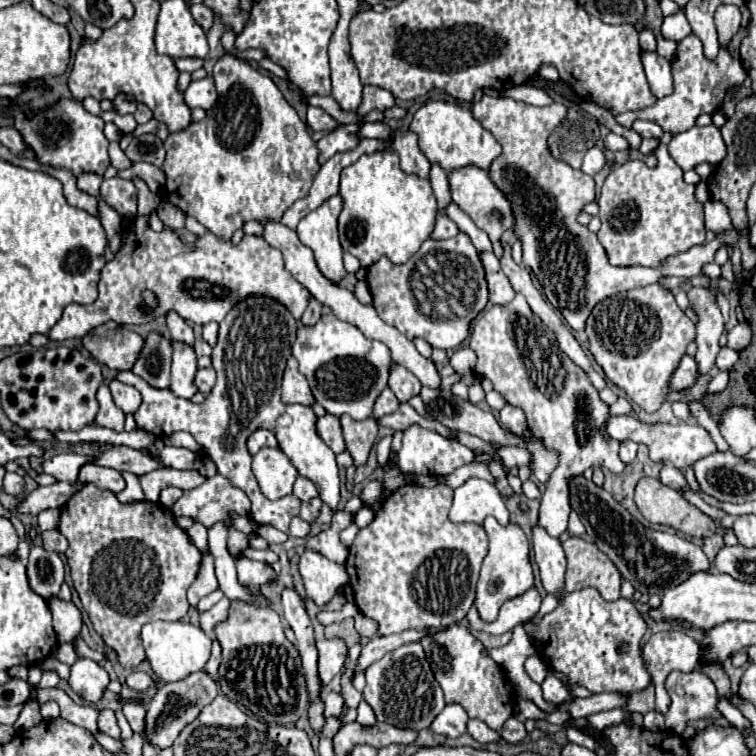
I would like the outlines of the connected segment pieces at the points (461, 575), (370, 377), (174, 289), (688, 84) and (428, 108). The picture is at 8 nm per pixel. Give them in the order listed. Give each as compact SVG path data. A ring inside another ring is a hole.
M404 484L382 500L374 520L362 528L346 560L358 610L378 622L378 634L416 628L444 628L466 616L474 604L488 538L480 524L454 524L448 518L452 488Z
M322 316L312 328L298 328L298 340L292 346L300 372L306 376L310 390L326 412L348 412L350 416L372 416L378 394L388 386L390 350L382 342L368 340L356 326L336 318Z
M136 216L122 232L122 244L120 250L114 254L112 260L106 262L106 266L100 272L100 294L92 304L70 304L64 308L64 314L60 322L50 330L50 340L66 340L74 336L84 336L88 330L114 320L118 324L146 324L152 318L160 318L168 314L170 310L178 312L184 320L192 320L196 324L206 324L206 322L220 322L228 310L248 294L262 294L262 296L272 296L280 300L296 320L304 314L308 302L310 302L310 292L306 286L302 286L284 266L284 256L280 250L272 248L262 236L248 236L244 234L240 244L232 244L230 240L224 242L216 238L216 234L206 232L204 236L196 238L190 244L184 244L178 234L170 228L164 228L162 232L154 232L148 224L148 216ZM150 290L156 298L156 304L146 308L144 304L144 292Z
M690 34L682 42L678 42L676 58L670 66L672 66L672 80L674 80L672 94L658 98L654 106L648 106L644 110L618 114L616 116L618 124L622 124L624 128L630 128L636 118L642 118L642 120L652 120L652 122L660 124L664 130L668 130L672 134L684 132L684 130L694 126L694 120L698 118L698 114L718 112L722 102L724 102L726 90L732 88L732 86L740 86L746 78L746 70L740 64L740 60L734 60L728 54L728 50L724 50L724 48L720 48L720 54L714 62L706 60L704 54L702 54L702 42L694 34Z
M432 100L424 104L410 124L410 130L418 134L420 138L420 150L422 154L432 162L444 168L446 172L464 168L464 166L478 166L488 170L490 164L500 156L502 146L496 142L496 138L472 116L468 108L462 108L454 102L446 100Z

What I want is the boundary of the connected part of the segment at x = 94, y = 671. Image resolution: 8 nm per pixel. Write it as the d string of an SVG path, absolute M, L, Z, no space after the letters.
M78 658L70 666L70 688L88 702L100 700L108 684L106 670L92 658Z

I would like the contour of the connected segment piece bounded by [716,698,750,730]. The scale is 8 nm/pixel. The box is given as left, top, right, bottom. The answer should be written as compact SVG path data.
M720 698L716 708L720 710L720 714L722 714L730 724L734 724L734 726L738 726L738 728L744 728L744 730L750 730L750 722L748 722L748 720L742 716L742 712L740 712L736 706L732 706L726 698Z

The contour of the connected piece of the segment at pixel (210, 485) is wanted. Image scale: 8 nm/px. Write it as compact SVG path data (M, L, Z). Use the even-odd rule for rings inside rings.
M216 474L202 486L184 492L172 510L176 516L190 516L210 528L218 520L224 520L228 526L228 512L248 514L250 506L252 502L248 502L248 496L242 490L236 490L222 474Z

